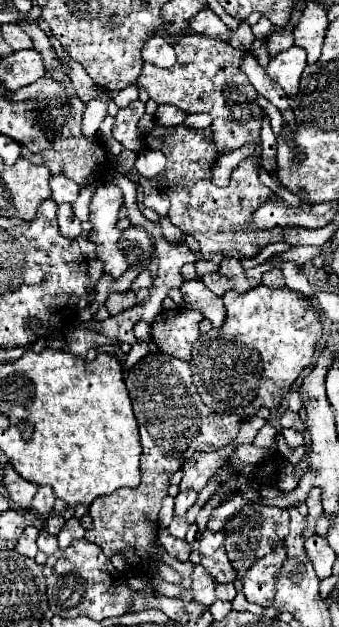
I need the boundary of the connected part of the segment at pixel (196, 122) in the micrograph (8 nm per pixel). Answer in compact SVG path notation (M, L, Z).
M189 115L187 119L185 119L185 125L187 127L195 127L195 129L207 129L209 125L211 125L211 117L209 115Z

